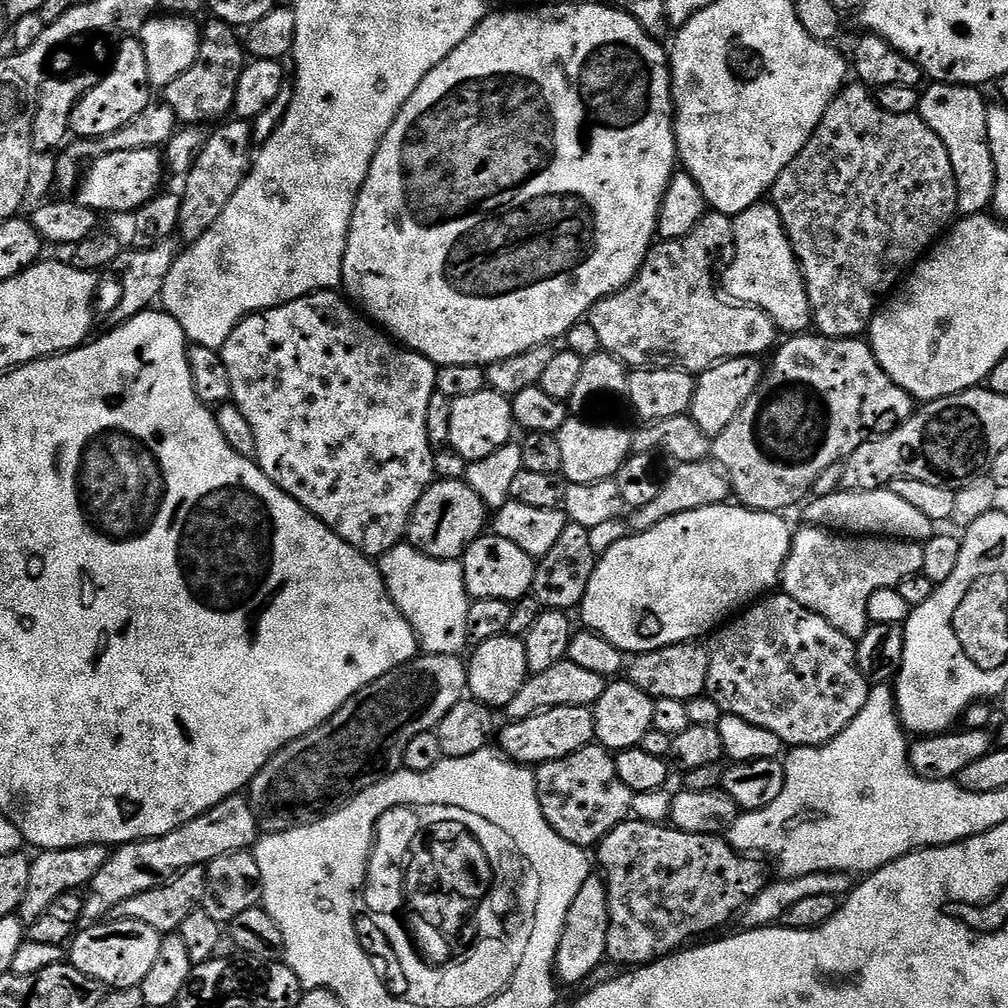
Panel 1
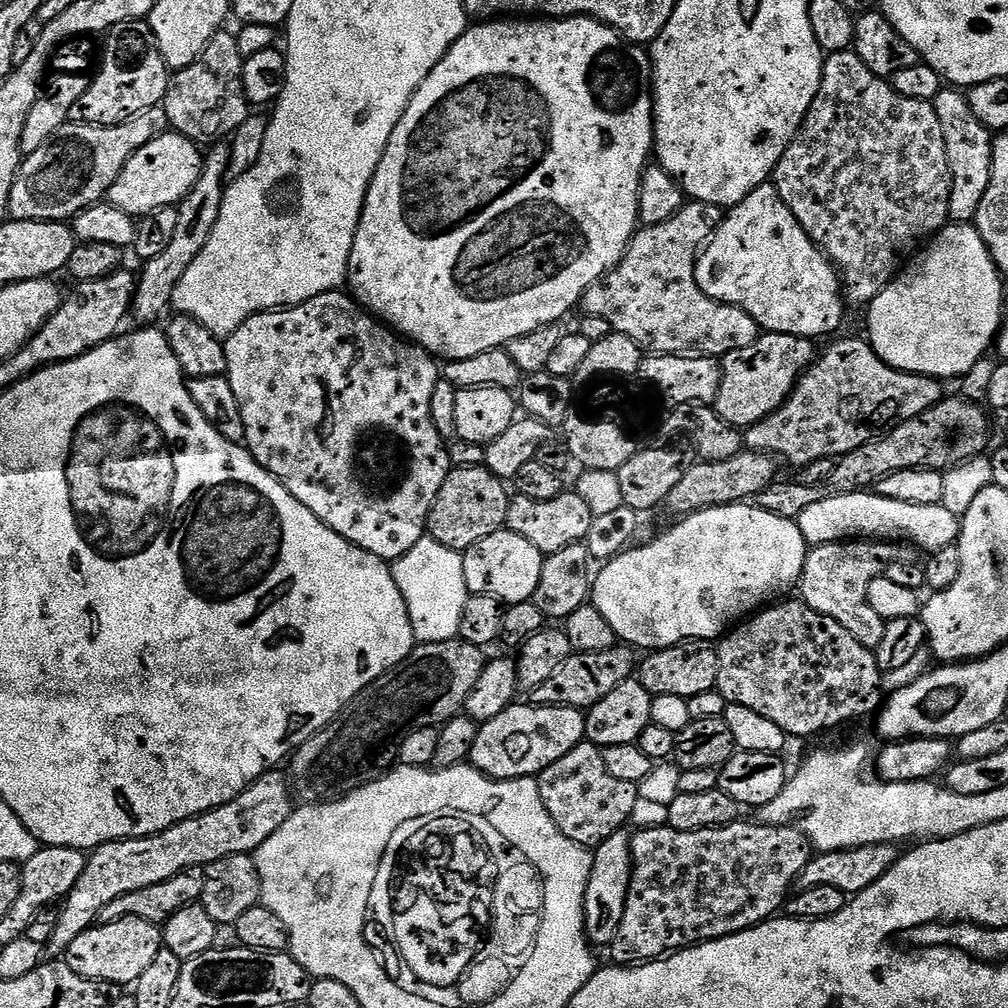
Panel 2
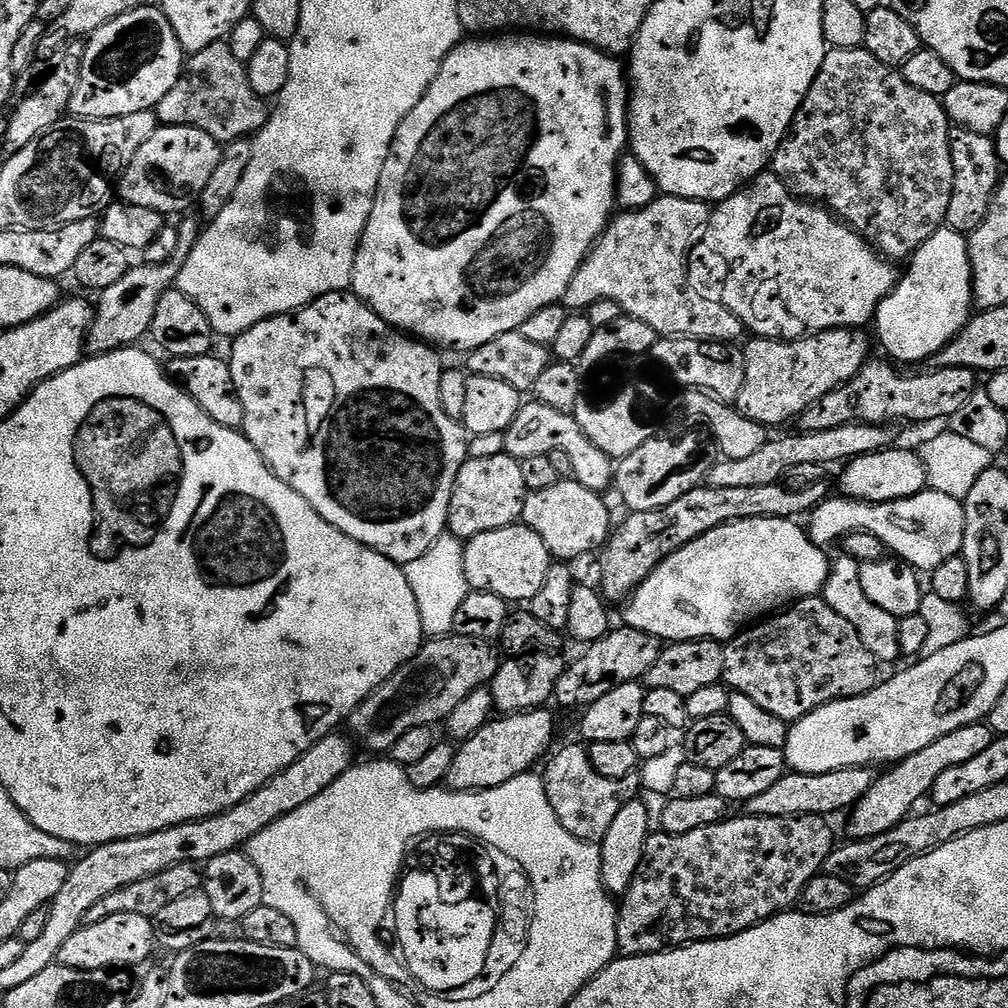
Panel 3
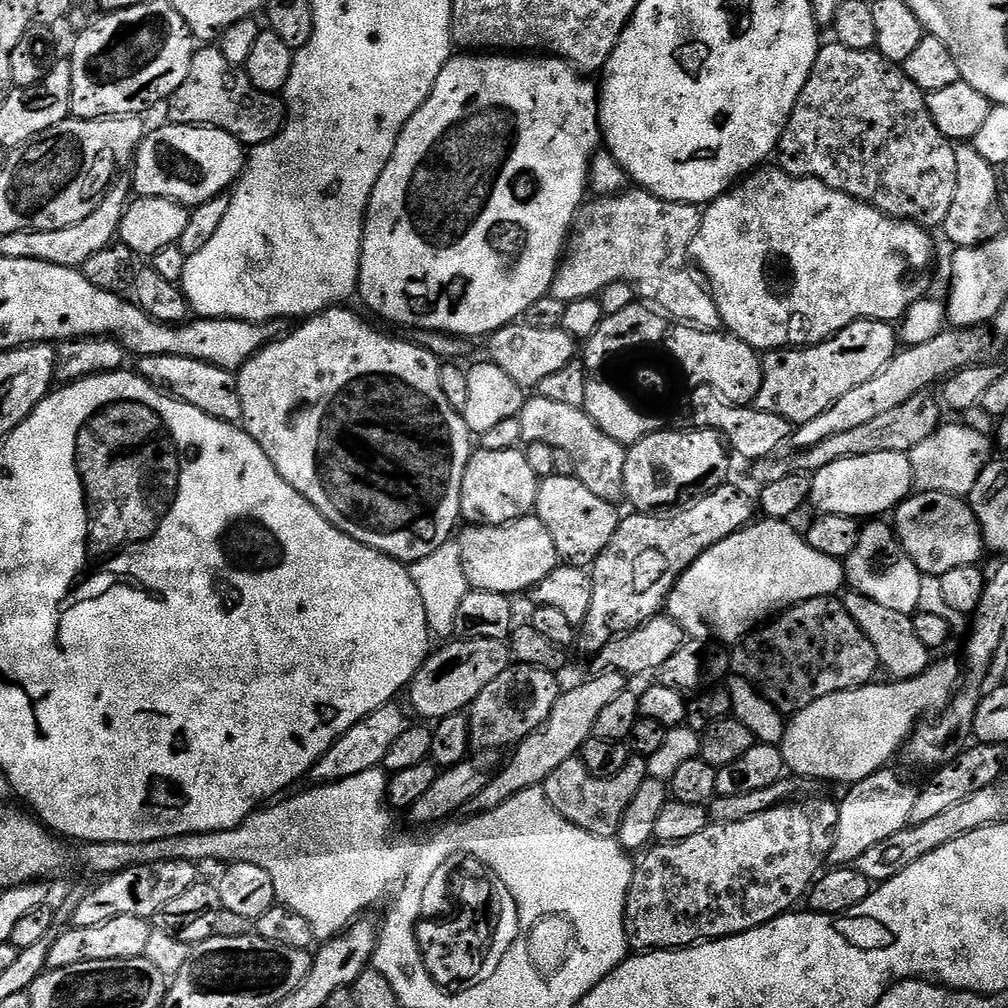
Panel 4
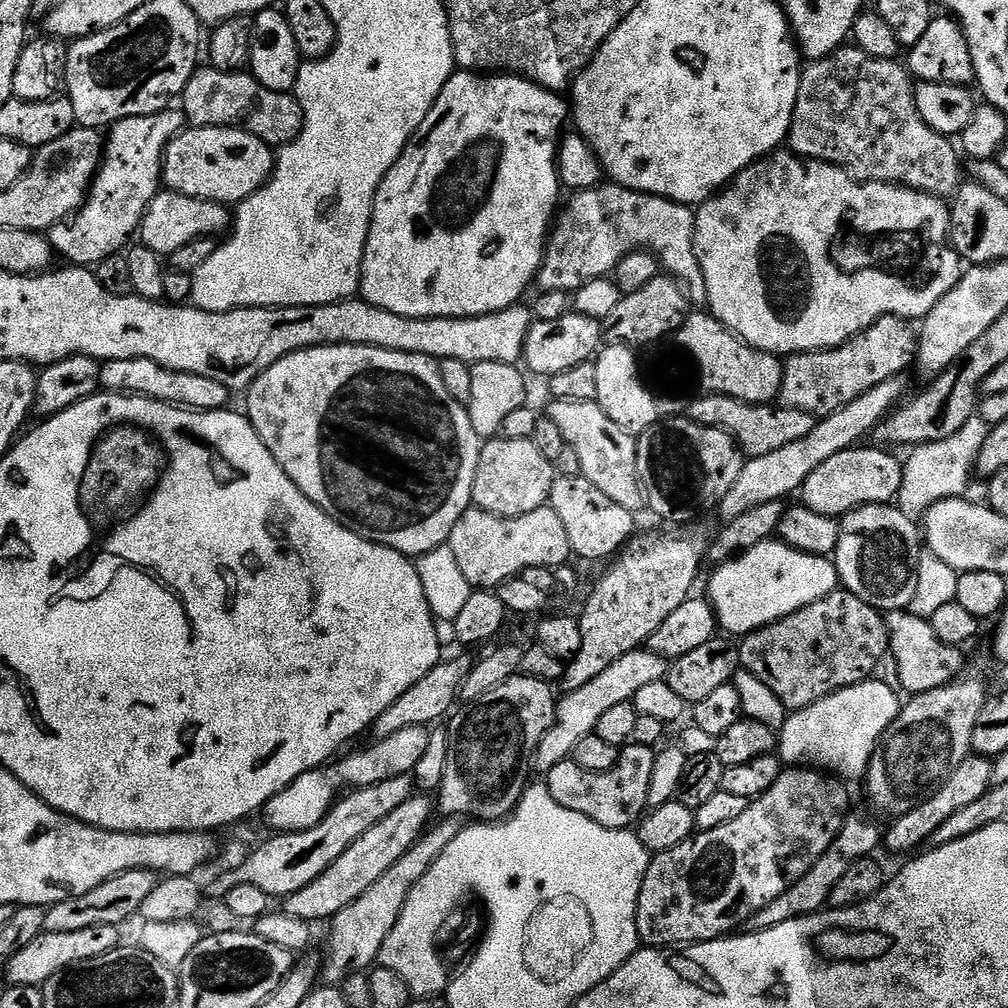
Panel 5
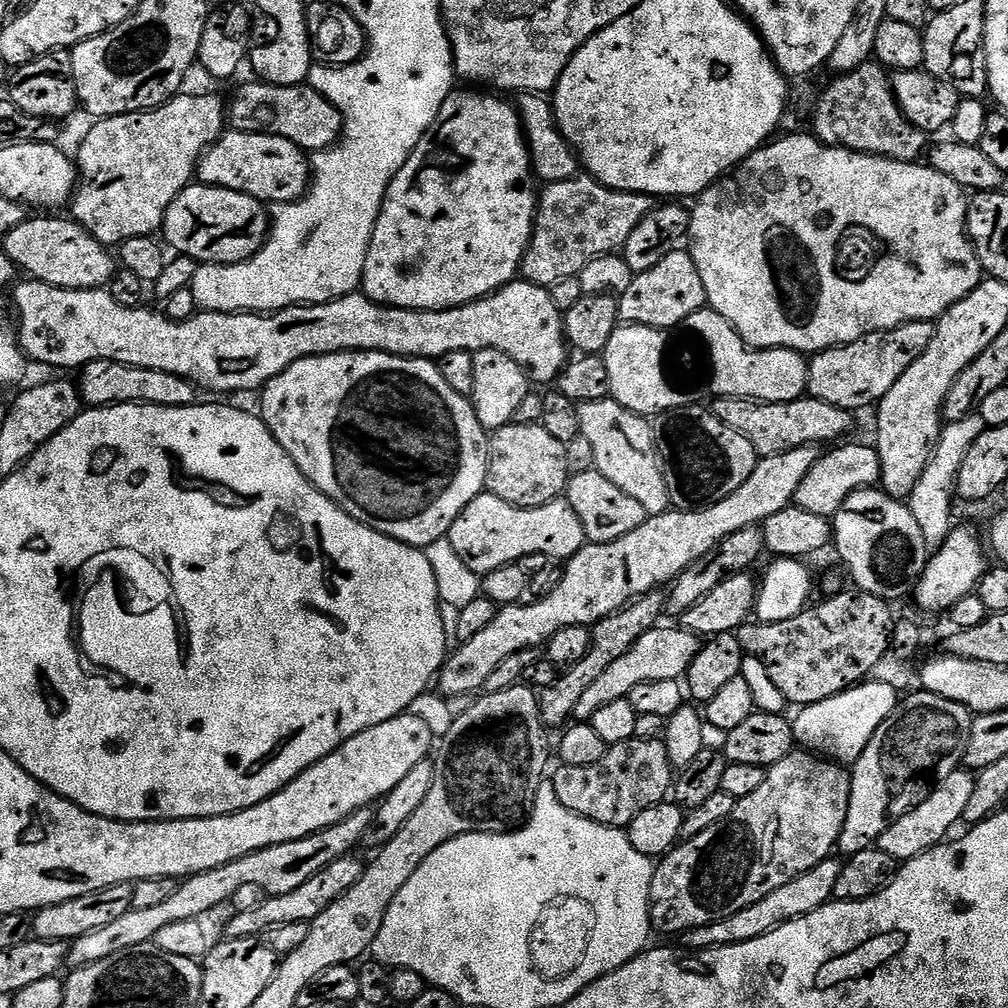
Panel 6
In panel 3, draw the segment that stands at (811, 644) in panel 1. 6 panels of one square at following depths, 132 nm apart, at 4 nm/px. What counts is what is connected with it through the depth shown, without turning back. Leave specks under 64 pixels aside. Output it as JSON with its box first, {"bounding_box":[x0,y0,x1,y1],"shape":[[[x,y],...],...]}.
{"bounding_box":[723,596,878,722],"shape":[[[808,596],[805,600],[795,601],[787,610],[777,611],[741,632],[724,644],[723,683],[732,692],[746,694],[762,710],[774,714],[774,718],[782,718],[789,722],[801,720],[806,714],[818,710],[823,704],[835,700],[849,700],[861,696],[875,688],[878,661],[862,646],[862,638],[858,638],[858,630],[846,622],[820,596]]]}

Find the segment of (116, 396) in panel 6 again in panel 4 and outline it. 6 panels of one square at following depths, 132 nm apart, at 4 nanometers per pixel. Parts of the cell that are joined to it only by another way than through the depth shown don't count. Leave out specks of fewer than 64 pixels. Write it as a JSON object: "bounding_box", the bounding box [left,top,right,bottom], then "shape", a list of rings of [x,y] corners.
{"bounding_box":[138,354,244,425],"shape":[[[170,354],[141,356],[138,364],[140,364],[139,375],[155,387],[167,392],[169,396],[210,414],[210,418],[218,418],[227,424],[239,425],[243,421],[244,411],[242,397],[238,395],[237,373],[227,372],[218,366],[194,358],[182,358]]]}

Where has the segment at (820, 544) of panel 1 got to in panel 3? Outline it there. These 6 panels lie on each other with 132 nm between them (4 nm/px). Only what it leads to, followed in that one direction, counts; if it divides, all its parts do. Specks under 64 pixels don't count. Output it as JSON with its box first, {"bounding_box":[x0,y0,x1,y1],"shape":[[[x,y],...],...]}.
{"bounding_box":[822,554,901,665],"shape":[[[843,554],[837,556],[837,560],[835,557],[831,561],[828,570],[822,593],[823,600],[830,606],[830,610],[835,610],[839,616],[846,618],[846,622],[850,622],[850,626],[854,626],[854,630],[858,630],[858,638],[862,638],[862,646],[866,646],[866,650],[870,650],[870,654],[876,661],[881,665],[892,664],[895,660],[899,661],[901,655],[898,630],[896,629],[897,617],[886,614],[886,610],[874,606],[874,602],[870,602],[870,598],[866,598],[866,594],[862,590],[856,559]]]}

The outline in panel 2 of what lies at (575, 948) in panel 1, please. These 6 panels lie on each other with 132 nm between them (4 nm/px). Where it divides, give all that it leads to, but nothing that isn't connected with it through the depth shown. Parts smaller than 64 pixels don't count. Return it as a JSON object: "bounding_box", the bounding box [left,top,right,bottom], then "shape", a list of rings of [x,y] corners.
{"bounding_box":[584,830,632,949],"shape":[[[621,830],[606,838],[606,842],[594,849],[593,856],[596,857],[590,860],[590,882],[586,886],[584,899],[584,929],[588,943],[597,949],[607,949],[612,945],[618,934],[618,926],[622,926],[622,914],[626,910],[632,877],[632,836],[626,833]]]}

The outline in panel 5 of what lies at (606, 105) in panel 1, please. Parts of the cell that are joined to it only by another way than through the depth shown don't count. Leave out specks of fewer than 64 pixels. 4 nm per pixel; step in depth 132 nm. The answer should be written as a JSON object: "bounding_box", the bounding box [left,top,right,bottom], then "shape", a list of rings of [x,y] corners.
{"bounding_box":[359,70,570,320],"shape":[[[467,70],[453,71],[452,77],[446,82],[446,86],[442,86],[442,94],[438,94],[438,98],[434,102],[434,106],[430,110],[430,114],[426,114],[426,118],[422,122],[422,126],[418,126],[418,130],[412,135],[411,142],[402,150],[402,154],[398,158],[398,162],[394,162],[394,166],[386,174],[386,178],[382,182],[382,186],[378,186],[378,194],[374,198],[374,210],[372,211],[372,225],[368,231],[368,241],[364,247],[364,261],[360,267],[360,291],[359,295],[368,303],[378,306],[382,310],[390,310],[390,314],[398,314],[405,316],[411,320],[429,320],[430,318],[470,318],[471,316],[485,316],[486,314],[494,314],[501,312],[507,308],[519,305],[520,300],[524,296],[524,291],[528,287],[533,287],[536,279],[536,273],[540,271],[540,265],[544,263],[544,250],[546,241],[550,235],[550,229],[554,223],[554,217],[558,212],[558,205],[561,203],[560,192],[562,193],[562,185],[560,182],[560,166],[558,163],[558,153],[560,150],[560,142],[565,135],[566,127],[564,123],[569,123],[570,108],[566,103],[565,97],[558,92],[552,92],[548,88],[543,88],[541,84],[535,84],[532,80],[526,79],[524,76],[515,74],[481,74],[479,72],[469,72]]]}

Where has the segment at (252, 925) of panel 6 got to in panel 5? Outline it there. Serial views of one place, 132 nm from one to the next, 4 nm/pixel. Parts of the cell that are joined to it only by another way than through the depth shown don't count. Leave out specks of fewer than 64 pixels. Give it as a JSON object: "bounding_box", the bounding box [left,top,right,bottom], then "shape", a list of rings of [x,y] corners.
{"bounding_box":[282,795,434,922],"shape":[[[412,795],[402,802],[402,806],[398,806],[398,810],[394,810],[394,814],[382,818],[378,826],[373,826],[362,834],[362,838],[357,838],[354,846],[350,846],[346,854],[341,854],[327,870],[318,874],[310,886],[302,886],[302,890],[283,897],[282,911],[309,922],[331,921],[332,917],[346,910],[350,902],[358,902],[358,898],[362,898],[362,894],[366,894],[366,890],[370,890],[370,886],[374,886],[374,882],[378,882],[378,878],[382,878],[382,874],[386,874],[386,870],[390,870],[390,866],[394,866],[394,862],[398,862],[398,858],[402,858],[402,854],[406,854],[414,842],[418,842],[420,835],[428,831],[434,820],[432,808],[434,812],[431,795]]]}

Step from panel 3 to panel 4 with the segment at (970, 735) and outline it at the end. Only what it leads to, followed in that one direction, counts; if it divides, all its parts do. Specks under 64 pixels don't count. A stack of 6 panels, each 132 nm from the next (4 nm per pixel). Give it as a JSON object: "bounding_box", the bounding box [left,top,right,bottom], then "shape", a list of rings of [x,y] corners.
{"bounding_box":[828,767,917,866],"shape":[[[891,767],[879,768],[874,774],[862,778],[857,784],[851,785],[844,797],[839,797],[838,826],[832,833],[832,849],[828,855],[828,864],[832,866],[852,866],[866,850],[878,846],[878,842],[886,842],[886,838],[898,834],[898,830],[912,824],[914,802],[916,801],[917,785],[907,784],[896,772],[891,772]]]}

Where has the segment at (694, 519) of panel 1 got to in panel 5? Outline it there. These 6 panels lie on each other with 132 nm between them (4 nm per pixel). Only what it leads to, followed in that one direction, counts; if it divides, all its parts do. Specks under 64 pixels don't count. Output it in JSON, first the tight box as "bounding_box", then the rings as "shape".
{"bounding_box":[707,538,837,638],"shape":[[[773,538],[749,552],[732,557],[715,569],[708,584],[707,599],[716,613],[716,622],[729,637],[743,638],[767,624],[778,622],[824,596],[837,591],[836,565],[829,557],[811,556]]]}

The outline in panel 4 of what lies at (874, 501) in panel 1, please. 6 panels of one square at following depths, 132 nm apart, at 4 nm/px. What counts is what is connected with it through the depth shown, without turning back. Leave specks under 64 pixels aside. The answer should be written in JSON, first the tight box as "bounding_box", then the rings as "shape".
{"bounding_box":[894,492,986,576],"shape":[[[916,492],[895,509],[894,527],[906,554],[914,558],[921,574],[941,576],[954,566],[979,565],[980,555],[986,552],[980,523],[963,499],[941,492]]]}

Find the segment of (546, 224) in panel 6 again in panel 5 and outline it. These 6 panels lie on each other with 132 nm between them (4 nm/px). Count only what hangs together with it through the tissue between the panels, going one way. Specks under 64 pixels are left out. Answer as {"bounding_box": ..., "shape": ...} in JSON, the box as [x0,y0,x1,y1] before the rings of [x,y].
{"bounding_box":[535,182,707,305],"shape":[[[601,182],[598,187],[577,192],[571,198],[573,200],[568,205],[565,203],[559,209],[546,241],[544,263],[540,265],[535,279],[540,292],[577,292],[579,288],[586,286],[586,282],[594,282],[612,274],[624,256],[631,252],[651,250],[659,260],[661,269],[683,285],[693,305],[707,305],[706,278],[696,257],[696,214],[689,205],[667,200],[665,196],[651,196],[623,188],[621,184],[611,182]]]}

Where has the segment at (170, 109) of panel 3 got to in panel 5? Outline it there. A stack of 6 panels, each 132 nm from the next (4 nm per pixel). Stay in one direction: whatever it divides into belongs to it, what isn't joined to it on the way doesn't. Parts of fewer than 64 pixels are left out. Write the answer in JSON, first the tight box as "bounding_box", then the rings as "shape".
{"bounding_box":[182,66,304,146],"shape":[[[211,66],[197,67],[184,88],[182,111],[185,121],[197,128],[243,128],[262,142],[283,146],[300,136],[304,125],[302,106],[292,92],[266,90],[247,71],[220,72]]]}

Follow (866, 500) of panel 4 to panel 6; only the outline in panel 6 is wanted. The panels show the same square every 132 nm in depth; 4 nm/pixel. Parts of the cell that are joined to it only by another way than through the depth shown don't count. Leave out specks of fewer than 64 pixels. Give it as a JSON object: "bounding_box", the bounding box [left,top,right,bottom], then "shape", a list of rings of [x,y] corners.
{"bounding_box":[795,443,880,518],"shape":[[[841,443],[825,451],[816,461],[815,466],[806,474],[806,478],[802,478],[802,486],[798,486],[795,507],[810,510],[810,514],[832,518],[844,505],[846,498],[850,498],[850,494],[880,484],[880,459],[875,447],[868,445],[867,448],[864,444],[848,443]]]}

